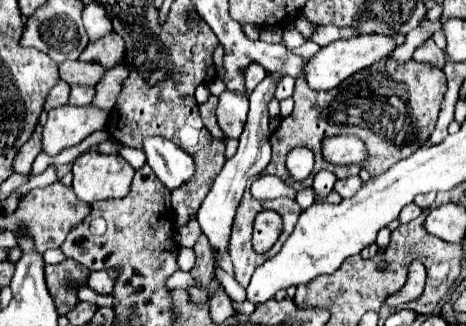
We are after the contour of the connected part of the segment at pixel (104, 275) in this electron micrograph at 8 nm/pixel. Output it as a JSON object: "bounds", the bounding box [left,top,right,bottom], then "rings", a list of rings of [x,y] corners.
{"bounds":[88,269,116,295],"rings":[[[108,269],[108,271],[94,271],[88,277],[88,287],[94,289],[98,295],[108,295],[114,287],[114,279],[116,279],[116,271]]]}

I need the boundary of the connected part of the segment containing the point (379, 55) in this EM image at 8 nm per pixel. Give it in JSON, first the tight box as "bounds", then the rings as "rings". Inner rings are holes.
{"bounds":[304,35,396,91],"rings":[[[360,35],[344,41],[334,41],[322,47],[314,57],[308,59],[308,65],[304,65],[304,79],[310,89],[330,91],[338,87],[344,79],[348,79],[352,73],[362,71],[380,59],[386,59],[394,51],[394,47],[396,45],[392,37],[386,37],[386,35]]]}

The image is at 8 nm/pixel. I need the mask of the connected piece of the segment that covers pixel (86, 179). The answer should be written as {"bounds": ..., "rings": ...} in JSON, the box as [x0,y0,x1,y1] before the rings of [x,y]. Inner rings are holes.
{"bounds":[74,151,134,203],"rings":[[[88,151],[74,165],[74,193],[84,203],[126,197],[134,169],[120,155],[102,155]]]}

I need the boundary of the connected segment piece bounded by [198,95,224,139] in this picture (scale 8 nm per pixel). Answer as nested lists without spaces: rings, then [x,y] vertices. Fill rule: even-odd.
[[[210,95],[206,103],[200,103],[200,105],[198,105],[198,111],[200,111],[200,117],[202,117],[206,129],[212,133],[212,137],[222,139],[224,133],[220,133],[220,127],[218,127],[218,123],[216,123],[216,103],[218,103],[218,99]]]

